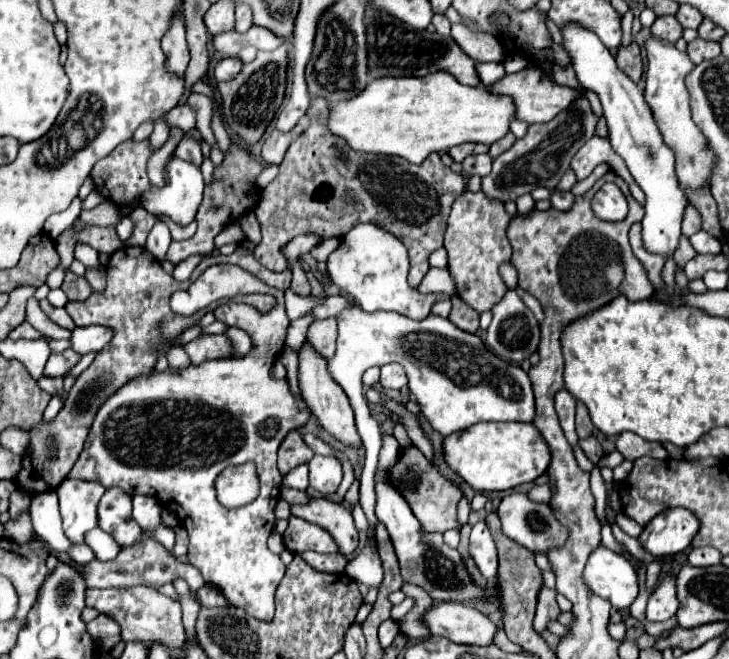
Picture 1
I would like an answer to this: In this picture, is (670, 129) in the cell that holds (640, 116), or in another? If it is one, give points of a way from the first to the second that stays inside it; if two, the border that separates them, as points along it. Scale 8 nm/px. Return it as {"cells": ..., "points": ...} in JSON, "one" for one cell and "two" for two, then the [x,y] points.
{"cells":"two","points":[[643,81],[645,84],[645,99],[647,105],[651,108],[652,118],[654,118],[656,126],[659,128],[663,141],[675,154],[675,169]]}

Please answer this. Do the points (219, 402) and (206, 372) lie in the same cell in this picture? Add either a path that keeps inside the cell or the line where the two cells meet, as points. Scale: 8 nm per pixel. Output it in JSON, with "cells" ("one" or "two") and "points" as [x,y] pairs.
{"cells":"one","points":[[213,402]]}

